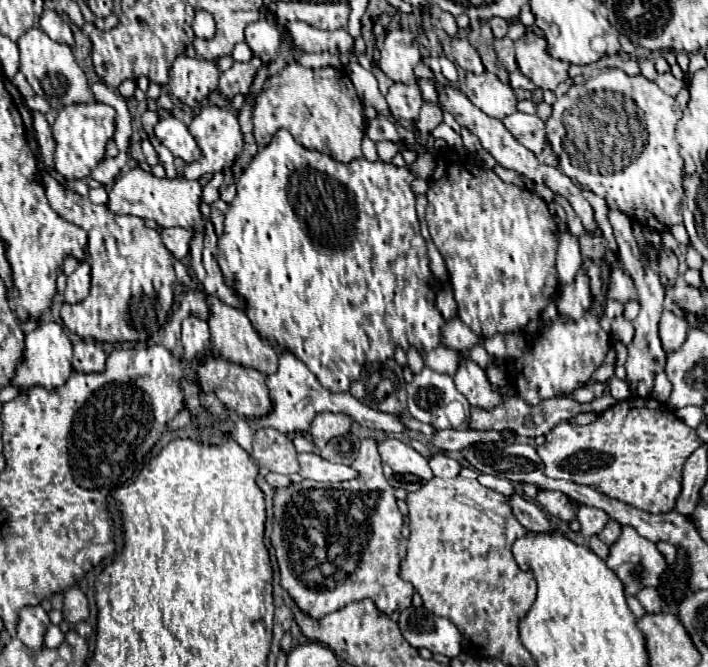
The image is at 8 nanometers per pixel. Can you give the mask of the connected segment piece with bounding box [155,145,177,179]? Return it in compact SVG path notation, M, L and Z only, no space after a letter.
M155 145L155 149L157 149L159 159L161 159L161 163L163 163L165 171L167 171L167 177L173 179L173 177L177 175L177 171L175 171L175 165L173 165L173 155L171 155L171 151L169 151L167 147L163 147L163 145Z

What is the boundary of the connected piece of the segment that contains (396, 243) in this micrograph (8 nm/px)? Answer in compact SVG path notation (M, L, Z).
M285 129L277 131L275 139L259 151L253 161L243 169L241 177L237 179L237 195L229 203L229 211L225 215L225 233L217 241L219 247L218 264L225 277L225 283L245 301L245 313L249 321L253 323L255 331L267 339L271 345L277 345L281 351L289 351L295 357L299 357L307 369L319 379L319 383L331 391L331 393L343 393L349 391L351 383L359 379L359 373L367 359L374 359L383 363L393 358L395 347L403 347L405 351L409 347L415 347L421 357L425 357L427 351L435 349L441 343L441 329L445 325L445 319L441 317L439 309L435 307L437 289L429 283L433 281L433 273L429 269L429 257L427 257L427 241L421 235L419 219L415 215L415 193L411 191L411 181L415 175L409 171L409 167L395 167L393 163L367 161L365 157L351 161L349 165L341 161L333 161L333 157L309 151L303 145L299 145L293 135Z

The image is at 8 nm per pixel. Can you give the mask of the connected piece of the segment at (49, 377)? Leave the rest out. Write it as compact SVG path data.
M55 321L39 323L33 333L27 333L25 359L17 367L15 377L13 377L11 383L19 385L23 389L29 387L29 385L43 385L47 389L55 389L55 387L63 385L67 381L69 373L73 371L71 357L73 357L73 347L71 347L71 341L69 341L67 333L63 331L63 327L59 323L55 323Z

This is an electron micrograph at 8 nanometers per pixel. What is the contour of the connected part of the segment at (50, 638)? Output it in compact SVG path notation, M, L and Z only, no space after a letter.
M51 625L51 627L47 629L47 635L45 635L45 647L55 649L55 647L59 647L59 645L63 643L63 639L65 639L63 631L61 631L57 625Z

